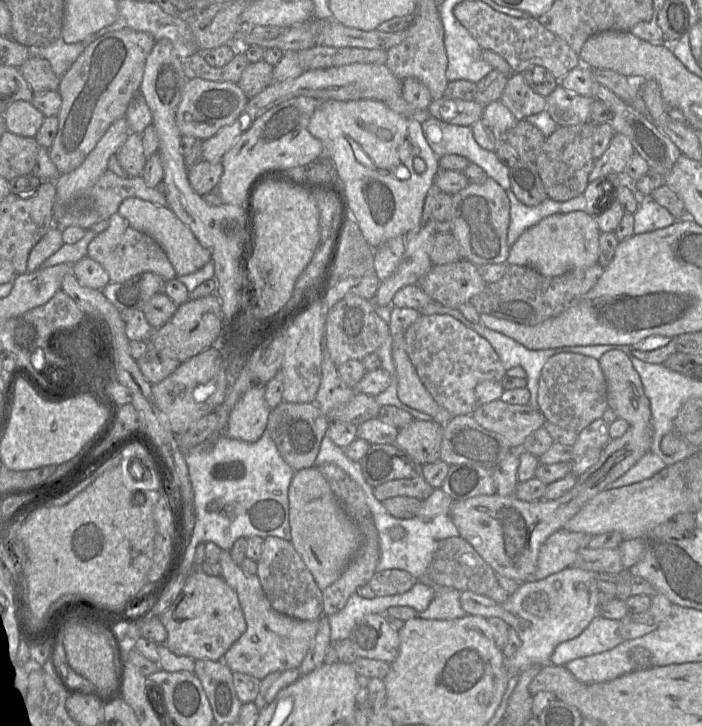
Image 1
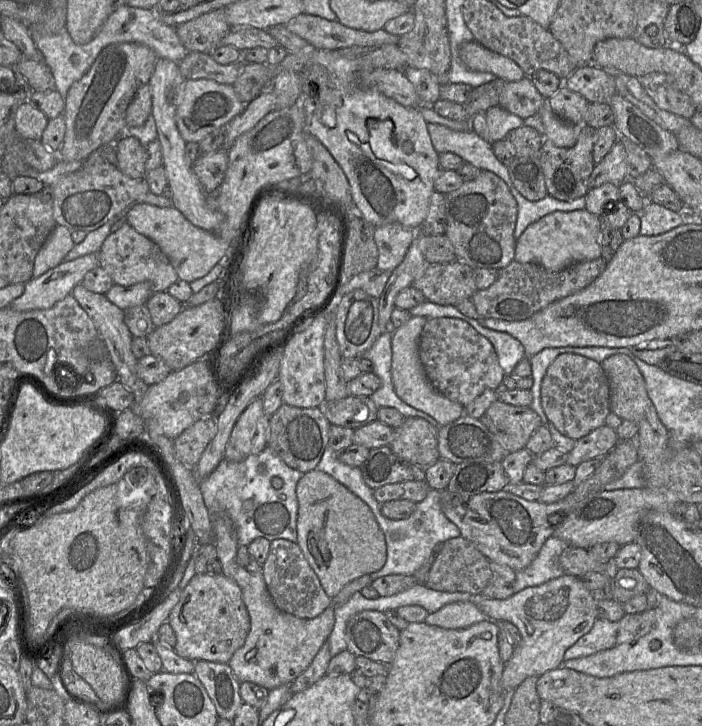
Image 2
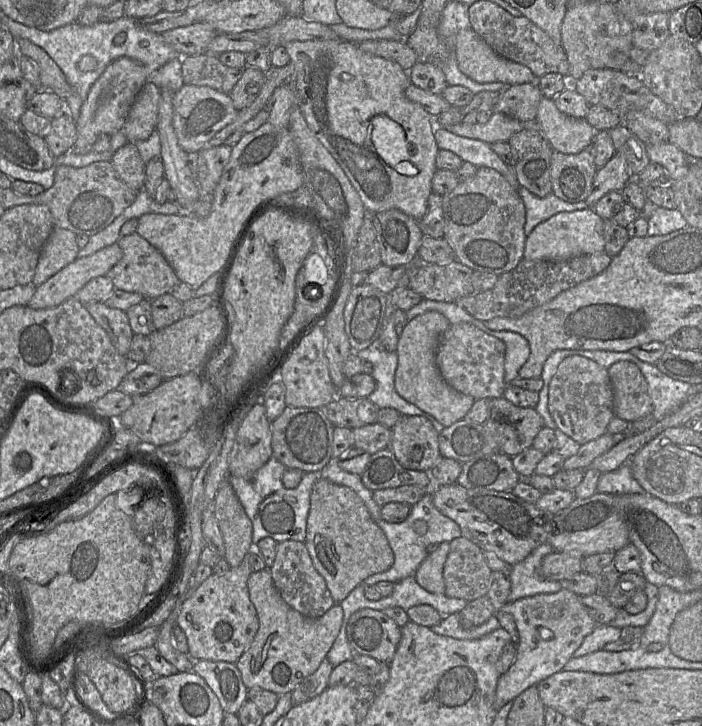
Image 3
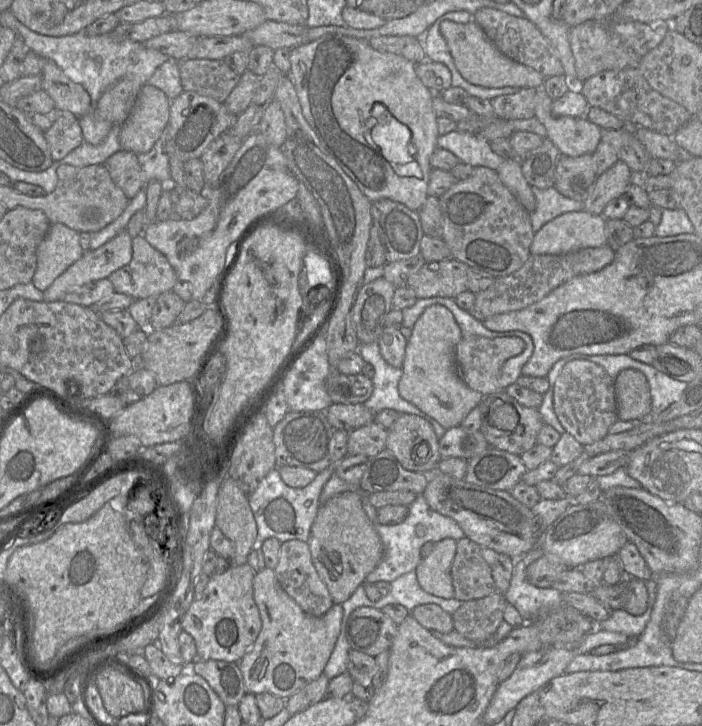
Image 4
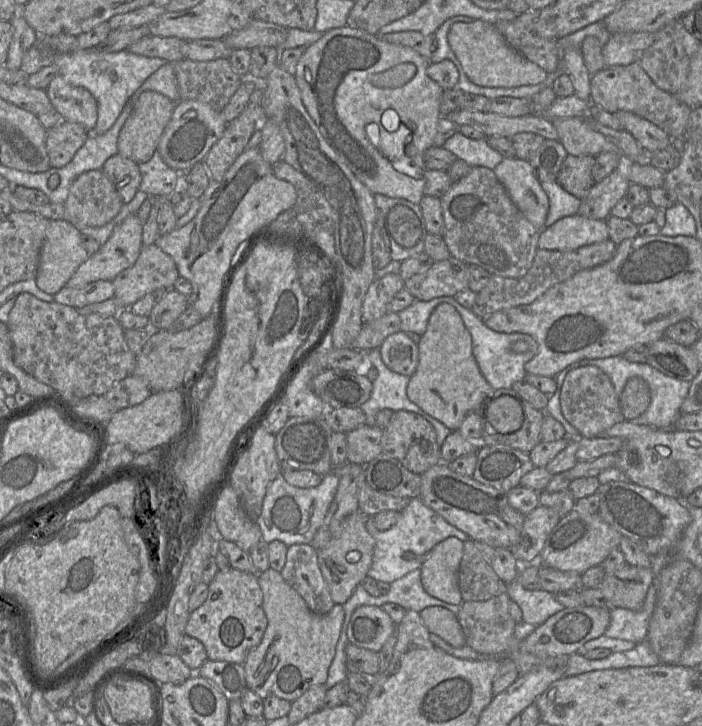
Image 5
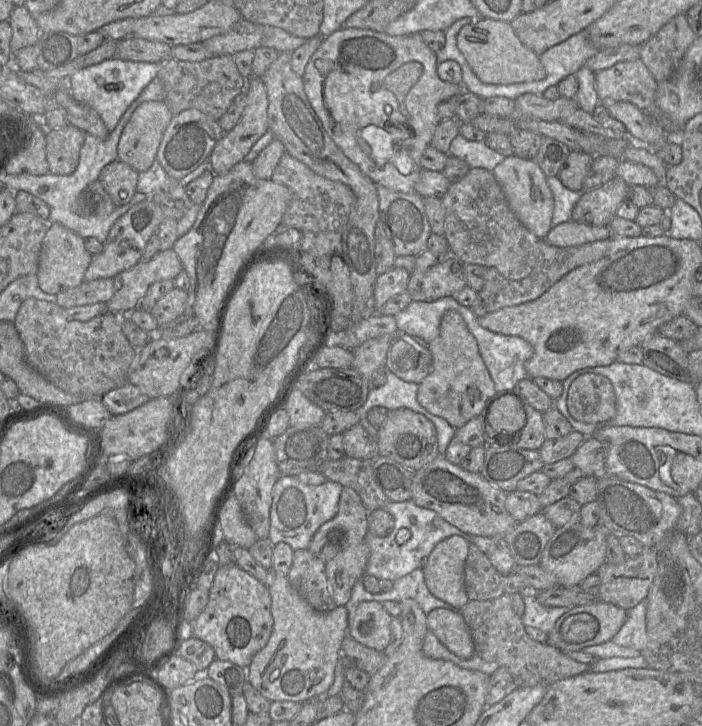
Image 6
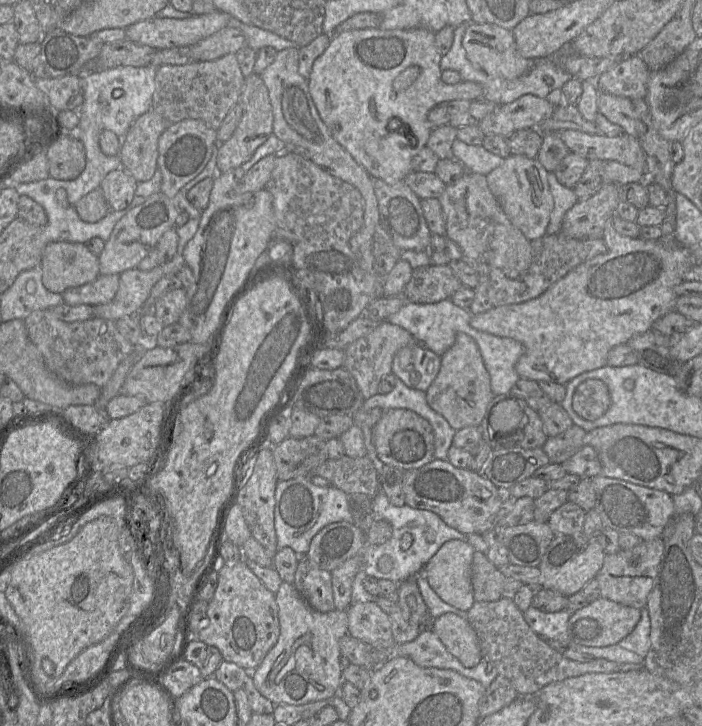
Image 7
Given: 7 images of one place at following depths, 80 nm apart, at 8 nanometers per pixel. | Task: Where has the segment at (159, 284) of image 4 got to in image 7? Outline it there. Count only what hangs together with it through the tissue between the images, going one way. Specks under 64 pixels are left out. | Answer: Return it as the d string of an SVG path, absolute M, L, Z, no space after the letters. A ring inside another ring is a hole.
M176 252L169 262L149 271L133 268L122 272L114 298L106 304L92 306L94 317L117 321L142 312L152 312L149 311L149 296L154 284L164 276L176 275L184 265L182 254Z

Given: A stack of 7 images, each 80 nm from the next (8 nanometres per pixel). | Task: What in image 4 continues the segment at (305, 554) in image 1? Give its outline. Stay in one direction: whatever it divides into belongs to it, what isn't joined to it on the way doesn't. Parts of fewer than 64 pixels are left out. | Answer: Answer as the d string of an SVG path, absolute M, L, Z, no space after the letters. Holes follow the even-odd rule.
M360 490L342 492L321 503L307 543L312 563L334 604L345 602L384 556L381 538L362 507Z

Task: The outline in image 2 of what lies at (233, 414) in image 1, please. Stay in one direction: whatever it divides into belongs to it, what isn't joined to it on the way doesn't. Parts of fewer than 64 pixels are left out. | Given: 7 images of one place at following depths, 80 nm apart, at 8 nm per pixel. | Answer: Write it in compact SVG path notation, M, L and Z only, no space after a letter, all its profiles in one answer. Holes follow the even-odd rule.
M261 398L254 399L237 419L225 449L225 460L241 462L250 455L259 454L268 445L269 417L263 411Z

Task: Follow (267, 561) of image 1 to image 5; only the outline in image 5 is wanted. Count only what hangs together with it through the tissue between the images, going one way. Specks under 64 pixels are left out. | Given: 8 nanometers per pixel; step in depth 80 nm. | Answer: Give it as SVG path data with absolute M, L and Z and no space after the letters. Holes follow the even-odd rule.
M310 544L288 546L286 562L280 573L284 580L304 599L312 612L326 614L333 608L335 603L331 598L329 587L319 568L317 550Z

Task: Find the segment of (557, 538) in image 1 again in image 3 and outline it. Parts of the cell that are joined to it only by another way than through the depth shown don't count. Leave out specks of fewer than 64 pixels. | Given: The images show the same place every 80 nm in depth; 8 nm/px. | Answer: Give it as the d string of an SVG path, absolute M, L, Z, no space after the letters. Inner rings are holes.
M545 542L534 550L522 561L510 568L510 593L509 602L536 594L549 594L561 590L562 583L557 580L546 580L539 576L539 567L542 559L554 552L553 547Z

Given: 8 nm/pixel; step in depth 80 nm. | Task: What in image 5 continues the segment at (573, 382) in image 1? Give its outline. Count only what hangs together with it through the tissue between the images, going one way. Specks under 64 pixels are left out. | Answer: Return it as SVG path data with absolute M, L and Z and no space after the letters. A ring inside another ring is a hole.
M592 365L580 366L567 373L560 391L560 404L564 418L577 430L579 437L599 437L614 424L625 420L610 378Z

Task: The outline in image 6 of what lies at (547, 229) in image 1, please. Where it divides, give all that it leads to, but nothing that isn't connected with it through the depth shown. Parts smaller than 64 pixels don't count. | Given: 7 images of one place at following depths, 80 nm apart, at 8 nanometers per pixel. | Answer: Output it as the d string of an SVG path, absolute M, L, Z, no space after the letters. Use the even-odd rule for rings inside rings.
M570 220L551 228L544 240L556 247L573 247L611 236L608 226L591 226Z

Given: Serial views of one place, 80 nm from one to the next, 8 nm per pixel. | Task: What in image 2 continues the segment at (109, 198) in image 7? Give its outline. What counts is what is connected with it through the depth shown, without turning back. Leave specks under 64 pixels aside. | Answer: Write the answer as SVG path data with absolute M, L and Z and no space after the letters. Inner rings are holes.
M121 135L115 141L118 169L130 178L145 178L145 162L147 159L145 147L134 136Z

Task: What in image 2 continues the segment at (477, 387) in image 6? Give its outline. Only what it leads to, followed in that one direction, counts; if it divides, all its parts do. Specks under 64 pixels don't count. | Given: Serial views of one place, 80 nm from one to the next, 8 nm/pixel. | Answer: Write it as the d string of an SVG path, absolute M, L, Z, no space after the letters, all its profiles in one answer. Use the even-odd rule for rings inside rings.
M413 316L401 327L393 329L392 382L394 391L401 400L432 416L439 426L444 426L460 418L465 413L465 407L437 391L426 375L419 357L419 339L426 321L427 318L423 316Z

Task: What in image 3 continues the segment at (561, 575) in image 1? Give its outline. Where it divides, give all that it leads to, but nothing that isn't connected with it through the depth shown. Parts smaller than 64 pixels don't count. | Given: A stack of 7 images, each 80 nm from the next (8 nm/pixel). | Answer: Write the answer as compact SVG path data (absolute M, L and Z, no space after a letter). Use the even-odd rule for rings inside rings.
M565 588L555 593L536 594L507 601L499 611L513 616L518 630L518 642L514 662L500 675L496 686L497 710L513 701L527 688L537 686L547 677L562 671L584 638L592 633L597 625L581 604L580 596Z

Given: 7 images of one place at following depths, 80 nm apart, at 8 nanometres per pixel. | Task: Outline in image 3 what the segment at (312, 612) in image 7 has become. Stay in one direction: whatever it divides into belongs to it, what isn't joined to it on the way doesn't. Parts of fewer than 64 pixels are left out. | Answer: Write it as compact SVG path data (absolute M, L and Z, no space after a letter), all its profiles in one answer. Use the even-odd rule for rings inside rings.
M266 567L251 573L247 586L257 612L259 628L250 646L235 663L236 667L248 689L258 687L278 695L291 693L326 658L339 634L343 609L340 603L335 603L319 618L302 615L283 600L274 585L270 569Z

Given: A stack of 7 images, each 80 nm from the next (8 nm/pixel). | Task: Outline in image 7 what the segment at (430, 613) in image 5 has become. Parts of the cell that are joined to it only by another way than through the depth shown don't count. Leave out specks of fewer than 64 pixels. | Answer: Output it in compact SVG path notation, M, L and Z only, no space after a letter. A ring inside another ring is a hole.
M446 612L432 620L431 630L465 667L472 668L482 660L478 636L466 618Z

